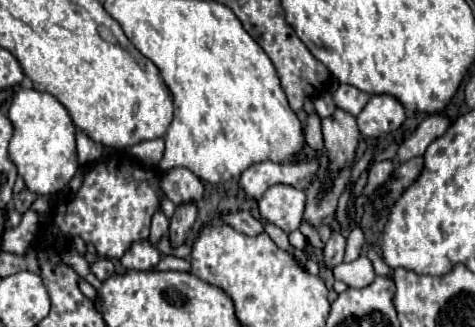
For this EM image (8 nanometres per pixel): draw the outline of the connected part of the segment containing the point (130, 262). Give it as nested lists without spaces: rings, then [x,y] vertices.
[[[148,241],[134,243],[120,259],[124,269],[134,269],[134,271],[152,271],[158,265],[158,261],[160,261],[160,251]]]

